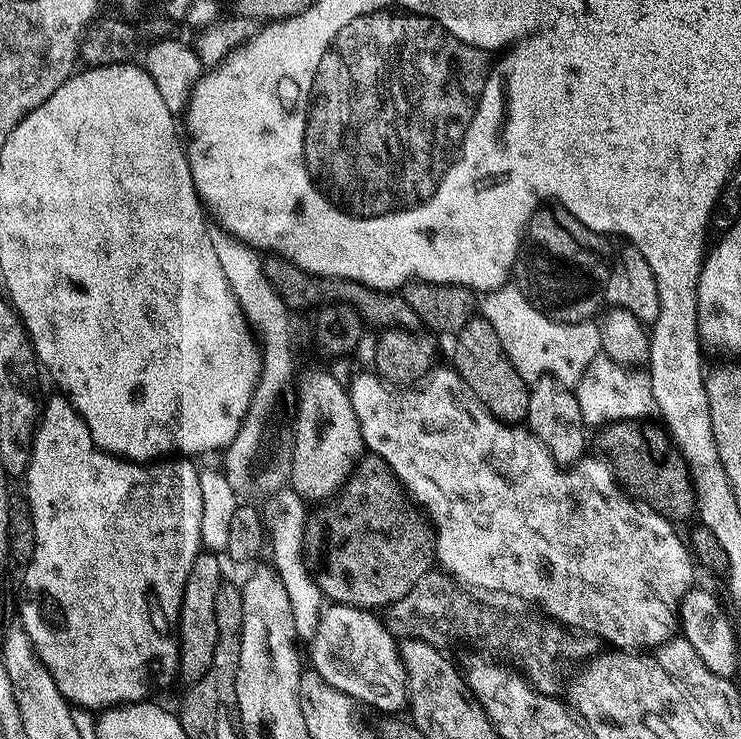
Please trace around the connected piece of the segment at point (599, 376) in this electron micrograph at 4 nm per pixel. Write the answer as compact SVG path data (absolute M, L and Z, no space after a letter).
M603 354L592 360L590 366L586 366L574 391L578 398L578 410L582 410L582 418L585 425L588 426L613 424L616 420L643 421L645 418L651 417L648 415L651 414L652 407L654 407L647 371L619 364Z

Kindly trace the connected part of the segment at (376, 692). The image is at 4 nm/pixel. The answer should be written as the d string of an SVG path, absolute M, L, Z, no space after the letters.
M329 603L321 611L318 630L310 637L310 644L311 667L327 684L352 697L353 701L360 703L361 700L384 712L392 712L388 714L396 714L407 705L408 690L398 640L388 632L375 611Z

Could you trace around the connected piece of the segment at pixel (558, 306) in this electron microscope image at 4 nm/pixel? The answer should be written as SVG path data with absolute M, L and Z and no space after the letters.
M525 228L522 247L514 265L514 280L526 293L529 302L541 312L545 312L550 319L557 320L559 324L577 324L583 320L592 320L601 311L600 304L605 303L604 287L608 276L596 276L596 272L588 272L584 264L576 264L576 260L568 260L568 256L560 256L560 252L552 252L548 244L540 244L540 240L532 236L530 229Z

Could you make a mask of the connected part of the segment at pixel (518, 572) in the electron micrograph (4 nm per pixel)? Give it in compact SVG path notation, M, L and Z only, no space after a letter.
M468 392L468 581L474 590L485 588L488 592L509 592L512 598L521 596L535 605L541 613L567 626L593 632L605 640L605 645L616 650L655 650L669 638L677 635L680 622L680 604L694 586L692 564L694 556L689 545L675 532L673 521L659 512L629 498L613 476L603 459L580 460L573 468L559 468L551 456L549 445L544 444L527 427L503 424L482 406L474 394Z

